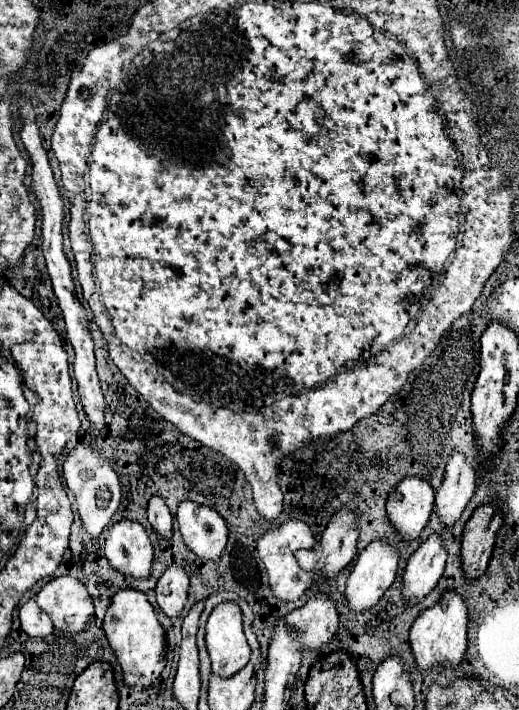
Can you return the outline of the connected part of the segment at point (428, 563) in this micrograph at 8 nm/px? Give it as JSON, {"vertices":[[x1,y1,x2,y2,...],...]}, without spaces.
{"vertices":[[434,532,410,556,406,564,404,592,402,592,408,604,418,602,422,596,426,596,436,586,436,582,440,580,444,572,446,554,448,552,442,542,442,536]]}

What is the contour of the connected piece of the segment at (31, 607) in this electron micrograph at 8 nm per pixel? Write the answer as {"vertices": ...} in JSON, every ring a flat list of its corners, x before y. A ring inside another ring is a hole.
{"vertices":[[30,598,18,612,22,630,32,638,42,638,52,632,52,620,44,610,40,610,36,598]]}

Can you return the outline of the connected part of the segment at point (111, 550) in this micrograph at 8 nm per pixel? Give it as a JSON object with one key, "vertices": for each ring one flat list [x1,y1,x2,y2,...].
{"vertices":[[120,520,108,530,106,558,122,574,148,578,152,568,152,556,152,542,140,522]]}

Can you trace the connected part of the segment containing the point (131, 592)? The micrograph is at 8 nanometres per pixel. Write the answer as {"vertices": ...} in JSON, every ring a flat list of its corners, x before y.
{"vertices":[[120,588,112,596,112,604,104,618,104,632,124,672,124,682,130,688,148,688,166,666,166,632,158,622,156,608,148,596,134,588]]}

